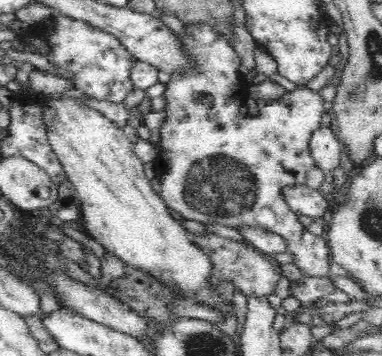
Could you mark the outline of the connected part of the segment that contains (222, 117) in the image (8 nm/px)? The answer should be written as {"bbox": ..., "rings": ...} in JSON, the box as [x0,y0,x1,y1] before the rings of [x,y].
{"bbox":[156,24,329,277],"rings":[[[207,24],[190,25],[187,27],[186,36],[181,37],[181,41],[187,50],[189,50],[189,53],[195,56],[198,64],[198,74],[188,74],[188,76],[178,74],[178,76],[171,76],[170,81],[167,83],[168,88],[166,93],[163,95],[166,97],[168,105],[164,111],[165,122],[161,129],[162,142],[160,143],[160,152],[158,153],[158,160],[156,162],[156,170],[159,172],[161,197],[166,201],[166,205],[171,210],[180,213],[184,220],[196,221],[206,226],[208,224],[220,224],[221,226],[228,226],[229,228],[236,228],[238,230],[240,228],[262,228],[280,234],[280,236],[283,236],[287,240],[288,251],[294,254],[296,266],[302,270],[303,274],[306,276],[328,277],[329,246],[327,240],[322,235],[312,234],[312,232],[308,231],[300,223],[298,215],[292,213],[283,194],[286,186],[305,184],[308,171],[314,167],[309,146],[312,136],[321,128],[321,119],[323,116],[323,101],[321,100],[321,96],[318,95],[318,92],[297,86],[294,92],[285,92],[280,99],[267,102],[267,105],[260,110],[258,116],[254,116],[254,118],[240,116],[240,108],[243,104],[242,91],[245,86],[243,82],[244,75],[238,71],[241,65],[240,58],[236,51],[234,51],[234,47],[230,45],[230,41],[220,35],[220,33],[216,33],[212,29],[212,26],[208,26]]]}

